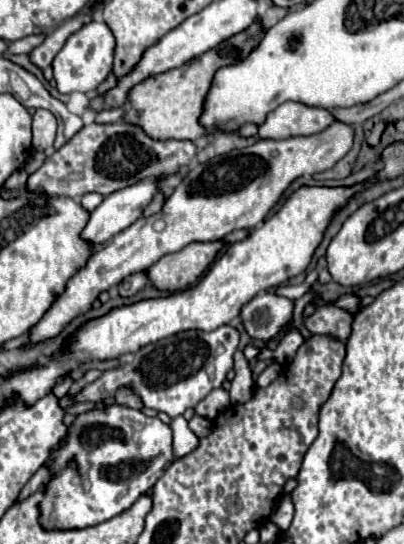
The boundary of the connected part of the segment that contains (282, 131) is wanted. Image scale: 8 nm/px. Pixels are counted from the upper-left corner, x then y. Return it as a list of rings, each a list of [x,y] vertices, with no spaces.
[[[287,101],[265,119],[265,125],[259,127],[259,137],[287,139],[295,135],[315,135],[327,129],[333,121],[335,117],[327,109],[309,109],[307,105]]]

